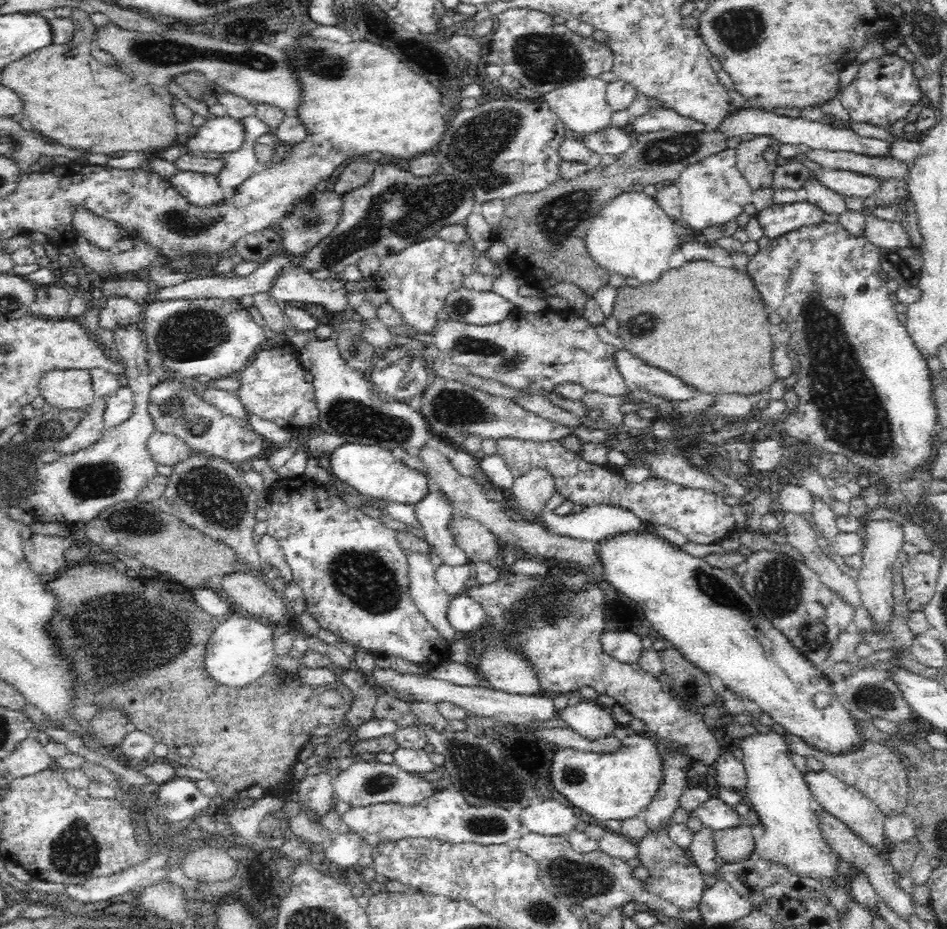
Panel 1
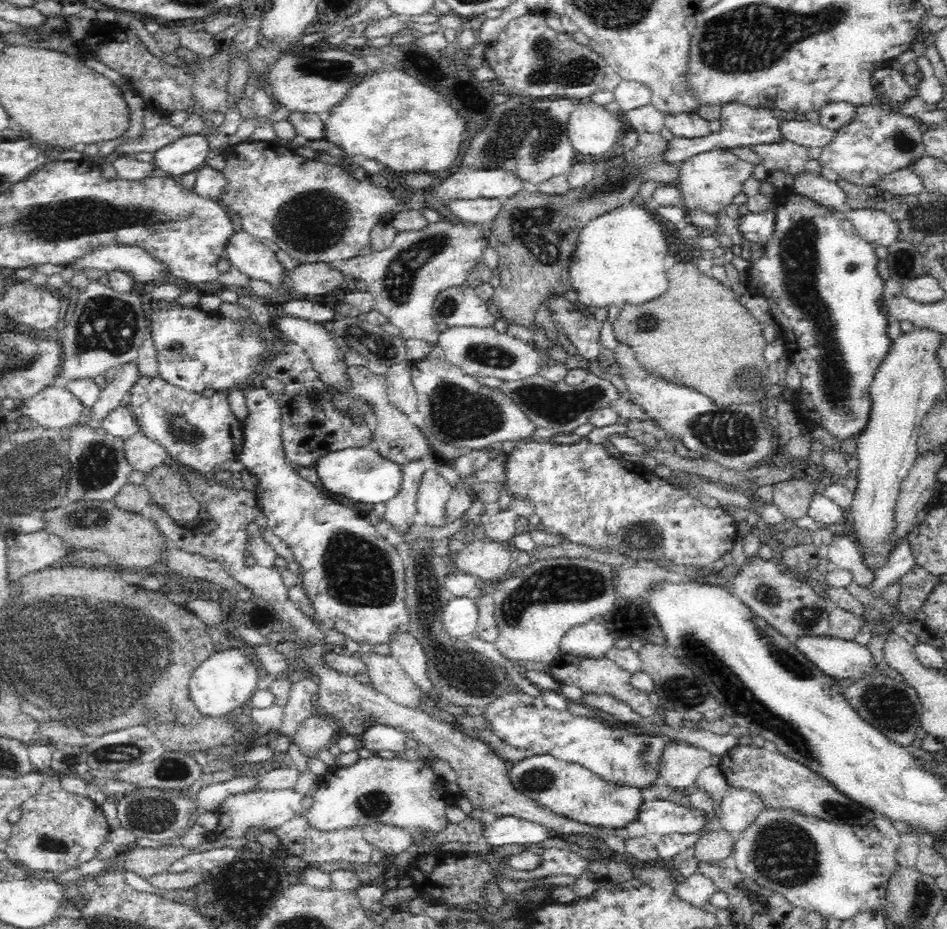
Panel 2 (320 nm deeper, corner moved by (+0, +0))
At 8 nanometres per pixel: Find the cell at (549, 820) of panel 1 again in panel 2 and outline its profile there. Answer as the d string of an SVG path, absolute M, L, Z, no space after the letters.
M504 816L494 817L486 822L484 838L492 847L518 844L526 848L537 848L539 843L554 835L554 832L538 822Z

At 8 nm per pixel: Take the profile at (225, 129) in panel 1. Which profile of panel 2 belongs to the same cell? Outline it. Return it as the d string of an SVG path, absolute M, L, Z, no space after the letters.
M200 133L182 135L154 153L156 167L166 175L177 177L196 171L207 164L210 154L209 135Z

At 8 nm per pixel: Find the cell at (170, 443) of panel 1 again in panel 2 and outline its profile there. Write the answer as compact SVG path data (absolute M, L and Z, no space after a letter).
M141 432L127 438L124 452L130 465L144 474L148 474L154 468L161 467L171 461L168 449L164 445L146 437Z

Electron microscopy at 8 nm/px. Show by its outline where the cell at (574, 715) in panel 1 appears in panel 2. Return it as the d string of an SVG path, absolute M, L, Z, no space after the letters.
M519 690L509 692L494 700L490 707L484 708L485 718L493 725L493 734L512 747L524 749L528 755L551 755L558 760L571 764L582 764L605 781L620 781L624 785L646 788L650 783L659 782L657 778L657 766L662 748L669 744L665 735L658 736L655 733L640 732L638 734L629 731L611 728L590 718L582 718L567 711L552 710L544 704L541 696L528 696Z

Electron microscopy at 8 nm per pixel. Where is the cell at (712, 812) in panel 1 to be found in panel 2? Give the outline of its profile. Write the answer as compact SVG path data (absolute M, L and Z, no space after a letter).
M660 800L643 801L638 821L644 823L649 835L655 838L672 833L692 834L707 826L709 812L694 807L686 807L676 801Z

